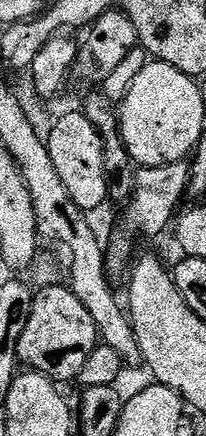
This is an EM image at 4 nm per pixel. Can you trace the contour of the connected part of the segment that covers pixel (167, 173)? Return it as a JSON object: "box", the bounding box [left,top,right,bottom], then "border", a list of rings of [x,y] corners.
{"box":[105,160,190,279],"border":[[[185,160],[177,161],[175,165],[161,165],[151,169],[142,167],[133,176],[134,192],[125,202],[126,210],[122,213],[122,222],[119,223],[118,230],[111,235],[110,245],[108,243],[105,246],[106,272],[114,279],[127,276],[136,257],[134,240],[137,237],[158,237],[166,228],[166,232],[171,228],[179,212],[178,204],[181,203],[182,196],[187,196],[190,188],[190,163]]]}

